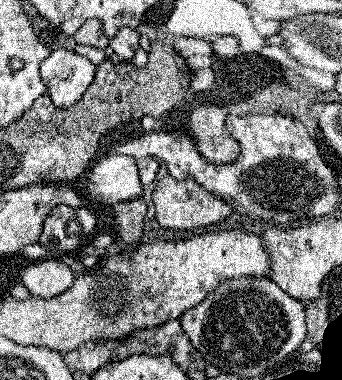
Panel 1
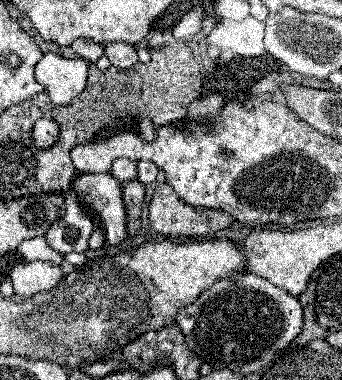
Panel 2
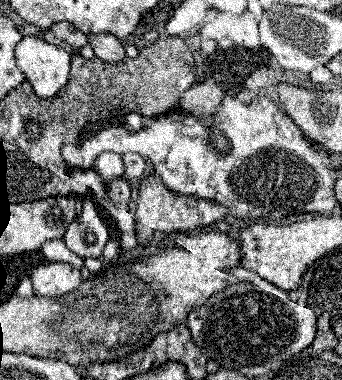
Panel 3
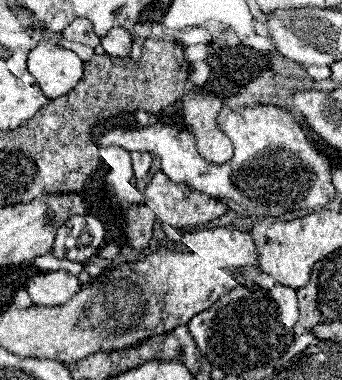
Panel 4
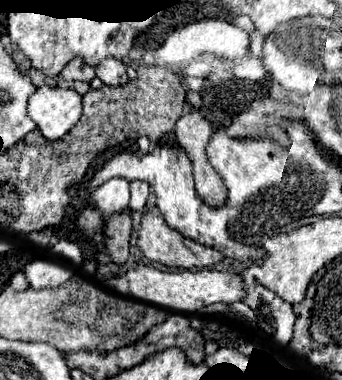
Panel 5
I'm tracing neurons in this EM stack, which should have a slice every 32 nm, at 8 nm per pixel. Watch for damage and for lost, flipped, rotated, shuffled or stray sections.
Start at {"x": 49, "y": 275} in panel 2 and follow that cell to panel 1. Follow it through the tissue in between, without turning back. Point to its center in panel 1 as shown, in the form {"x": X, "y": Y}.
{"x": 50, "y": 277}

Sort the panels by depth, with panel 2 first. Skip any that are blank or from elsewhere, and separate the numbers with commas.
2, 3, 5, 4, 1

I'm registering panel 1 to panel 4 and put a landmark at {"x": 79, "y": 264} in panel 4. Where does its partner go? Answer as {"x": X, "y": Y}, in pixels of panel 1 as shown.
{"x": 68, "y": 254}

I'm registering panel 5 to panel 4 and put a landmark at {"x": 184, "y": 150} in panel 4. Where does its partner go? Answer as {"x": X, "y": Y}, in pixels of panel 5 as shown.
{"x": 180, "y": 184}

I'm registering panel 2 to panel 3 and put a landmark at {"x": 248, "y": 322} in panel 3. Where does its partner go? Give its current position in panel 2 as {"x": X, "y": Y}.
{"x": 240, "y": 320}

